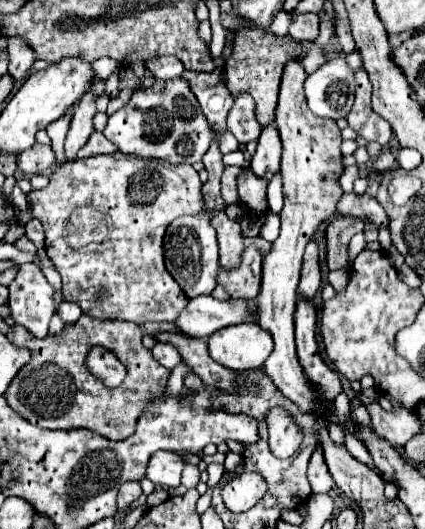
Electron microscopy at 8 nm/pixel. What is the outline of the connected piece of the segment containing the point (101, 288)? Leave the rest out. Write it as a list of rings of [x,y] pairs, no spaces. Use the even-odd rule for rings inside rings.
[[[126,153],[96,155],[88,159],[76,159],[58,167],[46,189],[30,191],[28,201],[32,211],[18,213],[20,225],[28,219],[40,219],[46,231],[46,255],[54,269],[62,277],[62,291],[66,301],[74,301],[82,307],[84,315],[98,319],[122,319],[132,323],[168,321],[172,323],[186,307],[186,297],[178,289],[176,281],[164,267],[162,239],[166,227],[182,215],[198,213],[202,209],[202,181],[196,169],[188,163],[172,165],[158,159],[142,159]]]

